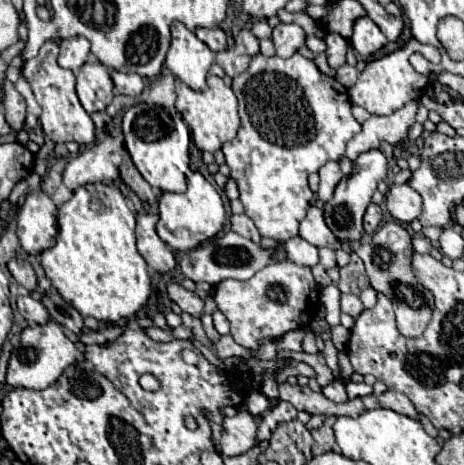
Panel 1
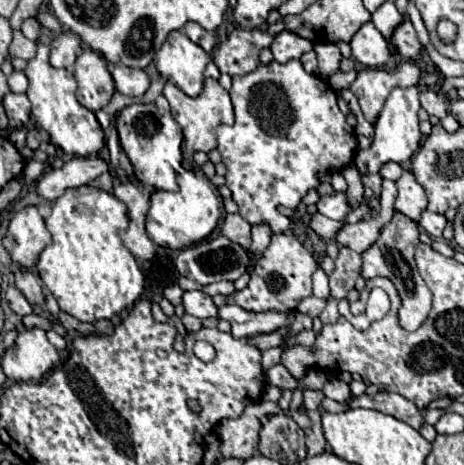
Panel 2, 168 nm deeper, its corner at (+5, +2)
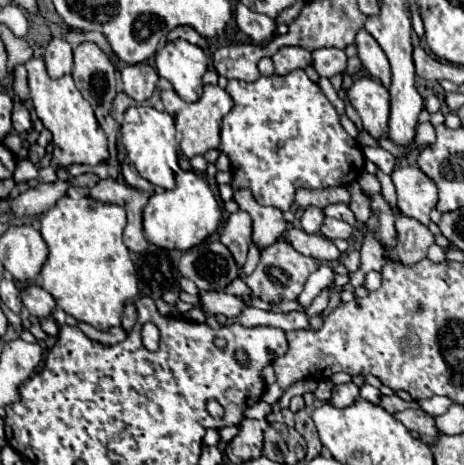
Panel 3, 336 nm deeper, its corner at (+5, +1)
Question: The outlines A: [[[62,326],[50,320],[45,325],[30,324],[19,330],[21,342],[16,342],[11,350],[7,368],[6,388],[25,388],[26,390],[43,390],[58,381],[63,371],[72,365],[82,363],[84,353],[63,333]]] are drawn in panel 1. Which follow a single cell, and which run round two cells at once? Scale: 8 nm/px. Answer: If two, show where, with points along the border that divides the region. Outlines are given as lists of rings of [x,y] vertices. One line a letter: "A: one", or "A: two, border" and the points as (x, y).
A: one

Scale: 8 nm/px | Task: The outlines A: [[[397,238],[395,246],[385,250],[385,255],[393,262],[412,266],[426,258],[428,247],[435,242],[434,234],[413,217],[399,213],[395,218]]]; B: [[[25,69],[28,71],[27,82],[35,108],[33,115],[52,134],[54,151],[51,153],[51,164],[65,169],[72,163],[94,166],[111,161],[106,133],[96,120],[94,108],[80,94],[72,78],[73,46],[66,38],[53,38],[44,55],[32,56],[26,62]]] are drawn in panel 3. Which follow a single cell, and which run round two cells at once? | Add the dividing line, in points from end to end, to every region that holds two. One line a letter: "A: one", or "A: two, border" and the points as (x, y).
A: one
B: two, border (43, 56), (44, 66), (51, 76), (55, 78), (66, 73), (70, 74)

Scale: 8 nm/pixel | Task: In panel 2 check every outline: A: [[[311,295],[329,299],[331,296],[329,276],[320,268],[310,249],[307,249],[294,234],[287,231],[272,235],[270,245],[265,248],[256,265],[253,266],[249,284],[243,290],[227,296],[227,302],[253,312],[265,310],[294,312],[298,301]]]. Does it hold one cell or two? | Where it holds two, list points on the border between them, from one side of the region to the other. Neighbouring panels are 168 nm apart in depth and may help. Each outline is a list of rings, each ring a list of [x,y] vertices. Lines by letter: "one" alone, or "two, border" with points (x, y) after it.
A: two, border (319, 267), (310, 276), (313, 294)

